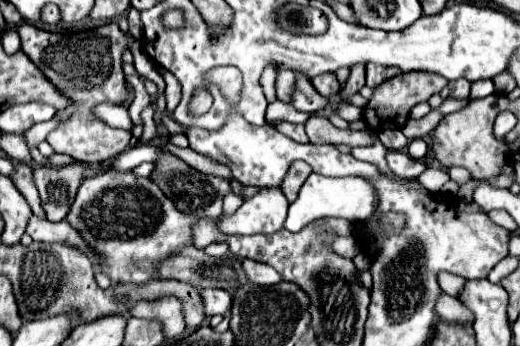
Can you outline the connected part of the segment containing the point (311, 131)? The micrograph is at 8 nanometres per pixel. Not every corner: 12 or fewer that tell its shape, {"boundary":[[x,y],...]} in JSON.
{"boundary":[[311,115],[305,133],[311,143],[373,145],[367,131],[337,129]]}

